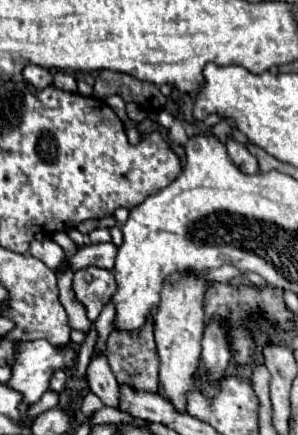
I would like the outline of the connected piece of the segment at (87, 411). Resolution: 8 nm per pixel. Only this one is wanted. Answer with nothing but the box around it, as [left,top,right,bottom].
[80,393,104,419]

